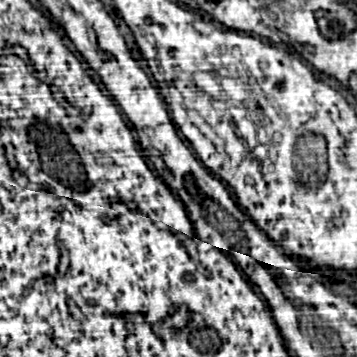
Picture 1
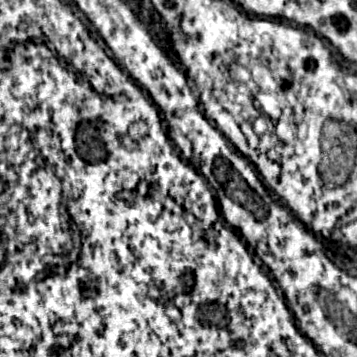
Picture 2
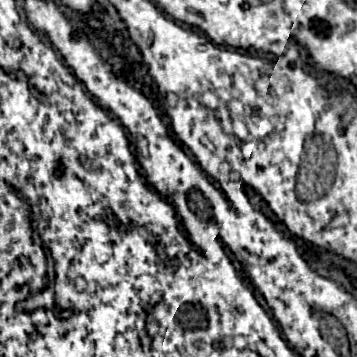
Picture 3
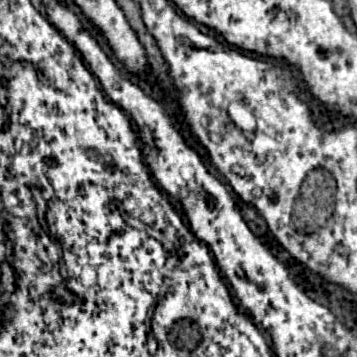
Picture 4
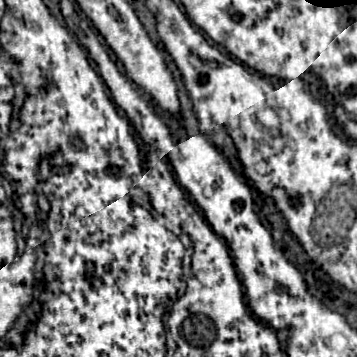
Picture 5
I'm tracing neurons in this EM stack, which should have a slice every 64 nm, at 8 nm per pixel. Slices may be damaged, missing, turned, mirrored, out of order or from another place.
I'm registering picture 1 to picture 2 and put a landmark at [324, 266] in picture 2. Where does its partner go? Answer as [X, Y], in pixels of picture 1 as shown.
[313, 293]

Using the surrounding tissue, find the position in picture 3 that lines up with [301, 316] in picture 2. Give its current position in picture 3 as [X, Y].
[283, 318]

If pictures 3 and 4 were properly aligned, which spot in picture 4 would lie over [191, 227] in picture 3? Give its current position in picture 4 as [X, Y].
[201, 223]

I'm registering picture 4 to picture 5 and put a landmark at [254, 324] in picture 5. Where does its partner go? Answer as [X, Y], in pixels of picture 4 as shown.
[237, 325]

